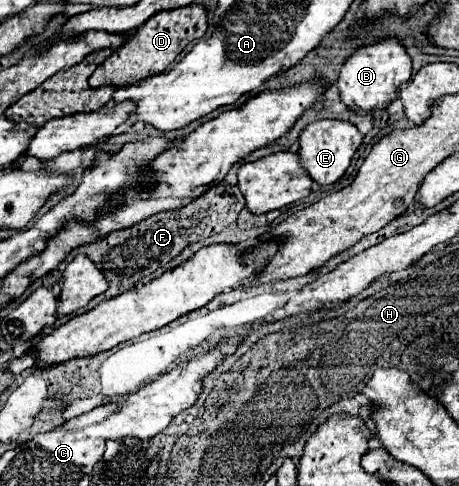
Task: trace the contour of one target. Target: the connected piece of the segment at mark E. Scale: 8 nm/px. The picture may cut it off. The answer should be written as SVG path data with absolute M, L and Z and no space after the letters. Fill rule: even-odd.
M322 119L310 123L302 133L300 133L300 161L304 171L312 181L318 185L330 185L336 183L348 169L352 155L358 151L362 145L362 133L348 121L338 121L338 119Z

